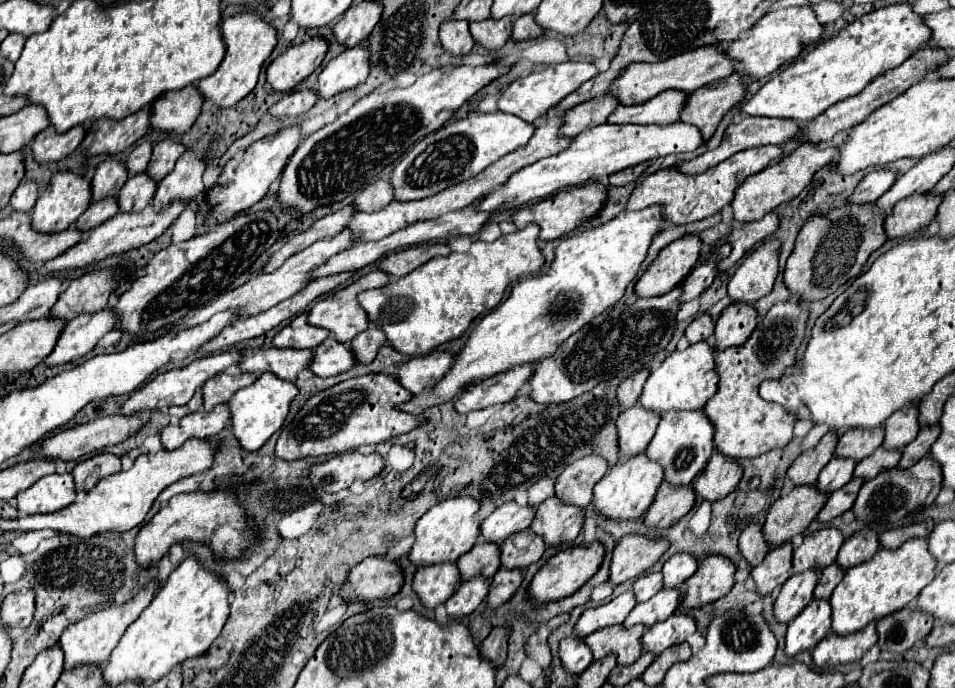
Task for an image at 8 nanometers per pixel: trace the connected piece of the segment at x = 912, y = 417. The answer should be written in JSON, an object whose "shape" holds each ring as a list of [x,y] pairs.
{"shape":[[[908,406],[908,410],[900,410],[900,414],[892,414],[888,422],[884,422],[884,442],[886,450],[902,450],[908,442],[912,442],[918,434],[918,406]]]}

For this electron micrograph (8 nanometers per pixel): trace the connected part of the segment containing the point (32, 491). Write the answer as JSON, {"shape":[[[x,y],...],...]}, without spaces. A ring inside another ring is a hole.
{"shape":[[[50,474],[16,496],[20,516],[48,514],[76,502],[76,486],[72,474]]]}

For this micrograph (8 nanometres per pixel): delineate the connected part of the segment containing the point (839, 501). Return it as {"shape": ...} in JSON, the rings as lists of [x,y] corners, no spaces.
{"shape":[[[854,478],[854,480],[850,480],[844,488],[832,492],[832,494],[828,496],[826,504],[822,506],[822,510],[818,512],[816,520],[820,520],[820,522],[832,522],[834,518],[838,518],[838,516],[842,516],[846,510],[850,510],[852,504],[854,504],[854,500],[856,500],[856,496],[858,496],[858,490],[860,490],[862,482],[864,482],[864,480]]]}

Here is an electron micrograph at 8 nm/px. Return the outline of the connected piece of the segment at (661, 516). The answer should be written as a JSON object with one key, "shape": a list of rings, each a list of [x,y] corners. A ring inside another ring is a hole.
{"shape":[[[660,486],[656,492],[654,502],[650,504],[644,524],[648,528],[670,528],[682,516],[686,516],[692,506],[696,504],[696,496],[692,494],[690,486],[680,486],[680,490],[672,490],[670,486]]]}

